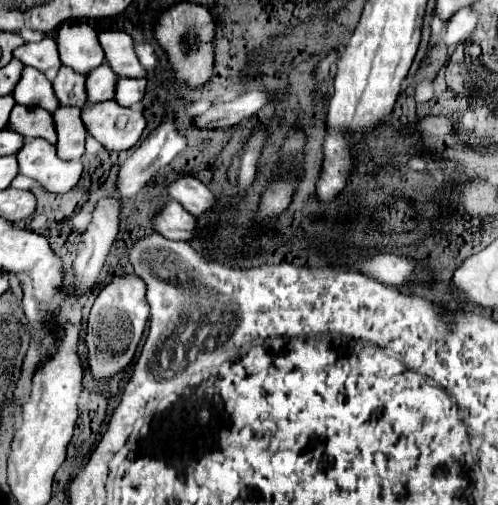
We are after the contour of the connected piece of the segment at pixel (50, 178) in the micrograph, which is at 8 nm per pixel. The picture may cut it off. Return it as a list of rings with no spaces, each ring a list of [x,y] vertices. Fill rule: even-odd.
[[[26,139],[22,149],[16,153],[18,157],[18,167],[20,167],[20,173],[38,181],[46,191],[50,193],[68,193],[80,179],[80,173],[82,173],[82,163],[80,161],[62,161],[58,159],[56,155],[56,147],[50,145],[48,141],[42,141],[42,139]]]

